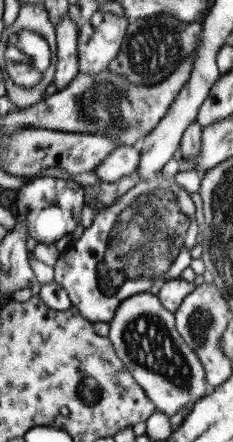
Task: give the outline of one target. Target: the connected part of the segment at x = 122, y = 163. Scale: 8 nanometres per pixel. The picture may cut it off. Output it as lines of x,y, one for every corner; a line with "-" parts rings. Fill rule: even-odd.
133,145
116,146
93,172
106,183
118,181
124,175
133,177
138,158
138,150

